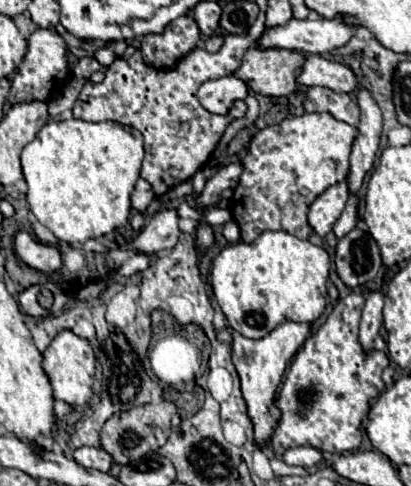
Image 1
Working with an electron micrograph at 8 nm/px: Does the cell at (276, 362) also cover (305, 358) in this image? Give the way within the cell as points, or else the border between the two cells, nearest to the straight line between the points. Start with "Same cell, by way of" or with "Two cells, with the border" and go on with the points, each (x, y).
Two cells, with the border (276, 402), (278, 389), (282, 385), (282, 379), (284, 379), (290, 361), (292, 361), (299, 348), (303, 346), (305, 340), (312, 333)

